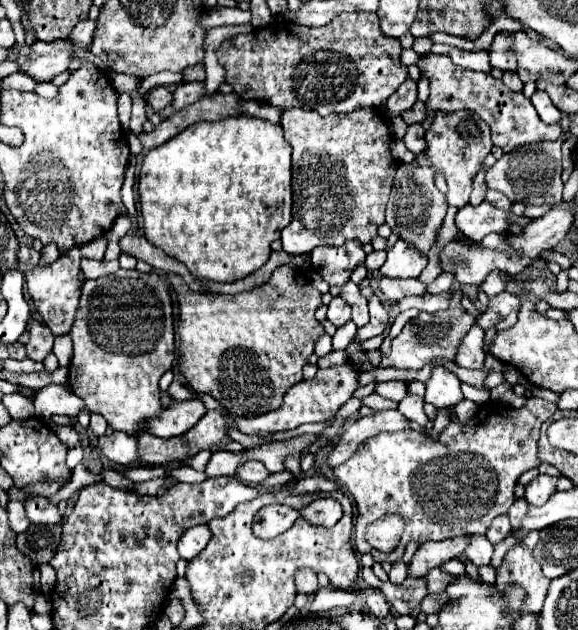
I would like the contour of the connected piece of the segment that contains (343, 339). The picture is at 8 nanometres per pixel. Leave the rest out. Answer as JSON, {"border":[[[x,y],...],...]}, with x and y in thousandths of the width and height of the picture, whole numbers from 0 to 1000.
{"border":[[[604,511],[600,517],[583,521],[583,527],[576,533],[576,556],[597,556],[604,549],[607,537],[614,533],[614,527],[618,527],[618,517],[611,511]]]}

